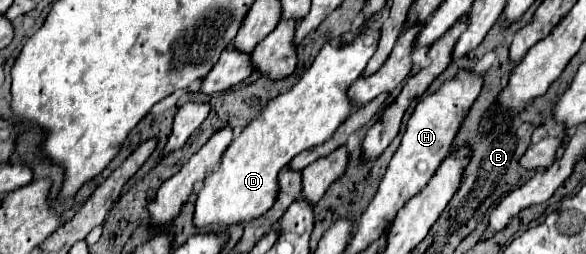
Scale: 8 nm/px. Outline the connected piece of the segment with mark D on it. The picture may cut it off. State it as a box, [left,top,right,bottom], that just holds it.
[194,28,378,228]

